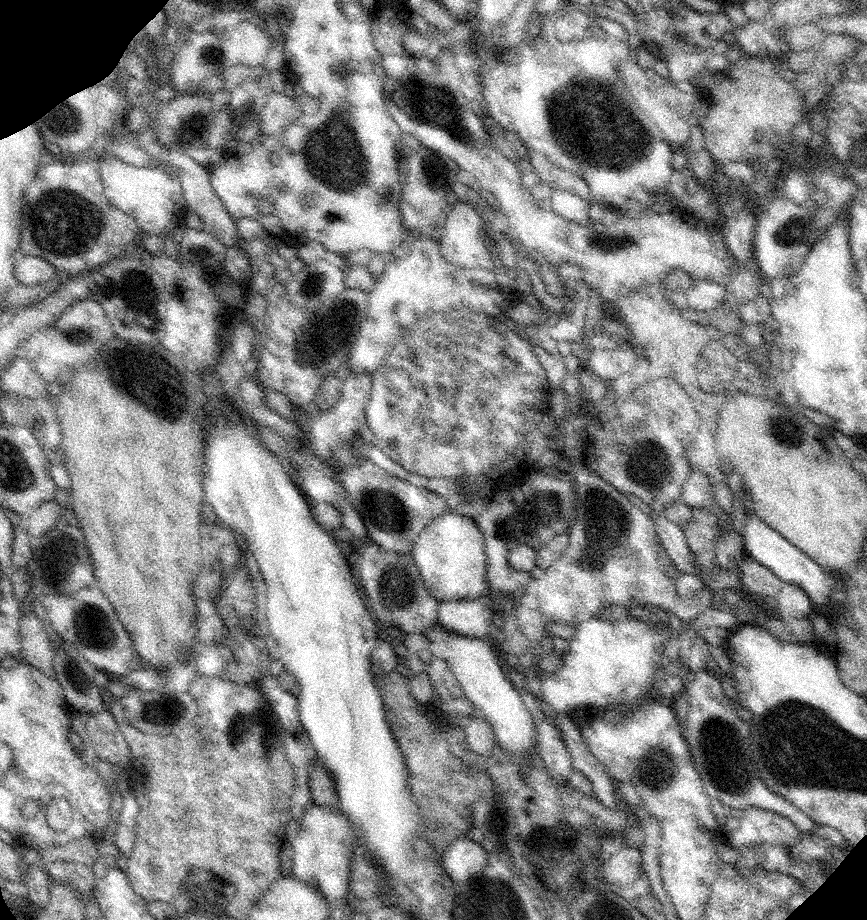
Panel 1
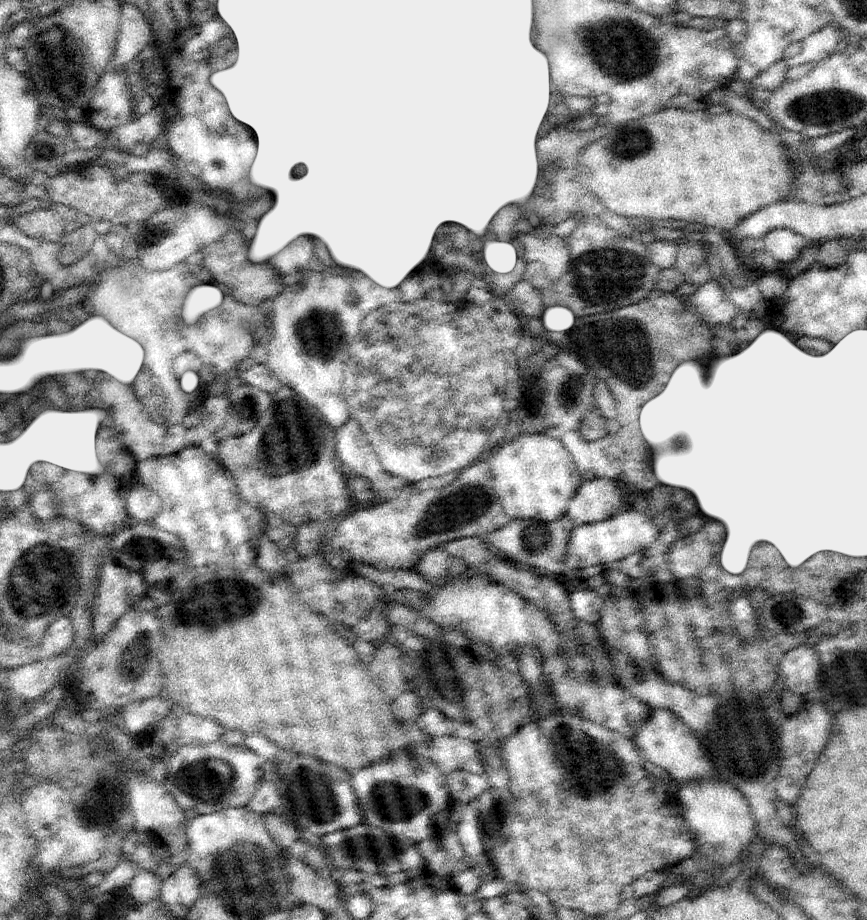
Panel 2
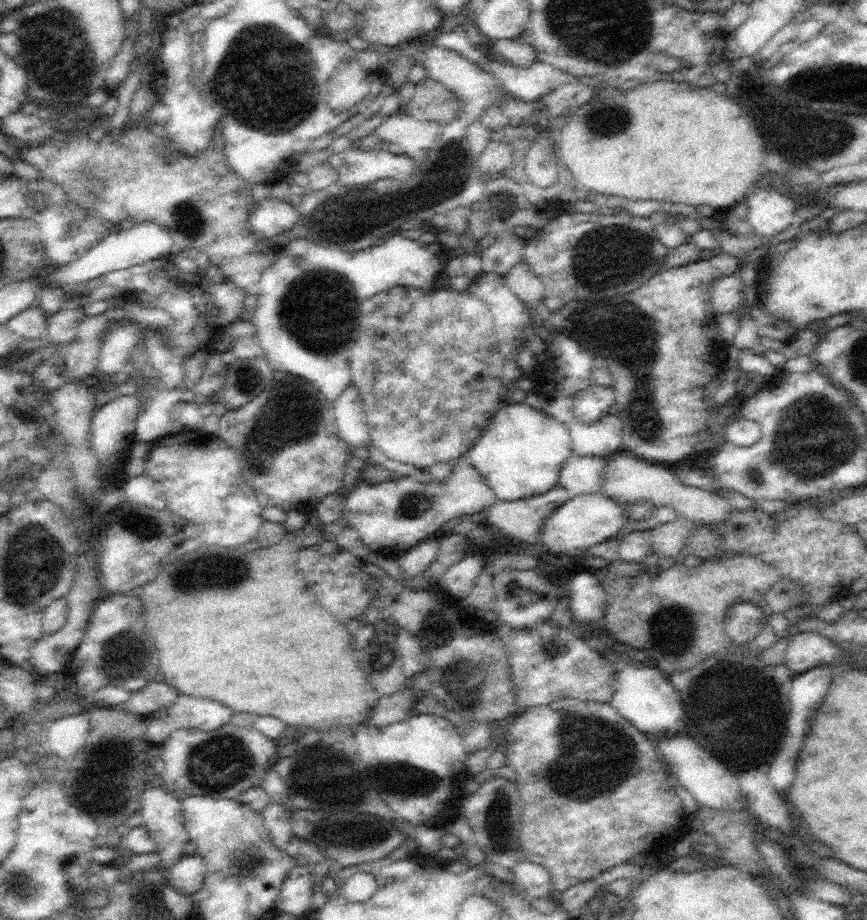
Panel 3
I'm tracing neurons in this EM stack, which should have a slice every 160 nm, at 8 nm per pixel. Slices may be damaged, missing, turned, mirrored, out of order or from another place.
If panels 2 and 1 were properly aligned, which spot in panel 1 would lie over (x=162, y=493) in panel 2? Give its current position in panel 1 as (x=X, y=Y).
(x=207, y=264)

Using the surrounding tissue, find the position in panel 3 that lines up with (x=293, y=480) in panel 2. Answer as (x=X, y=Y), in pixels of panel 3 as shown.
(x=286, y=462)

